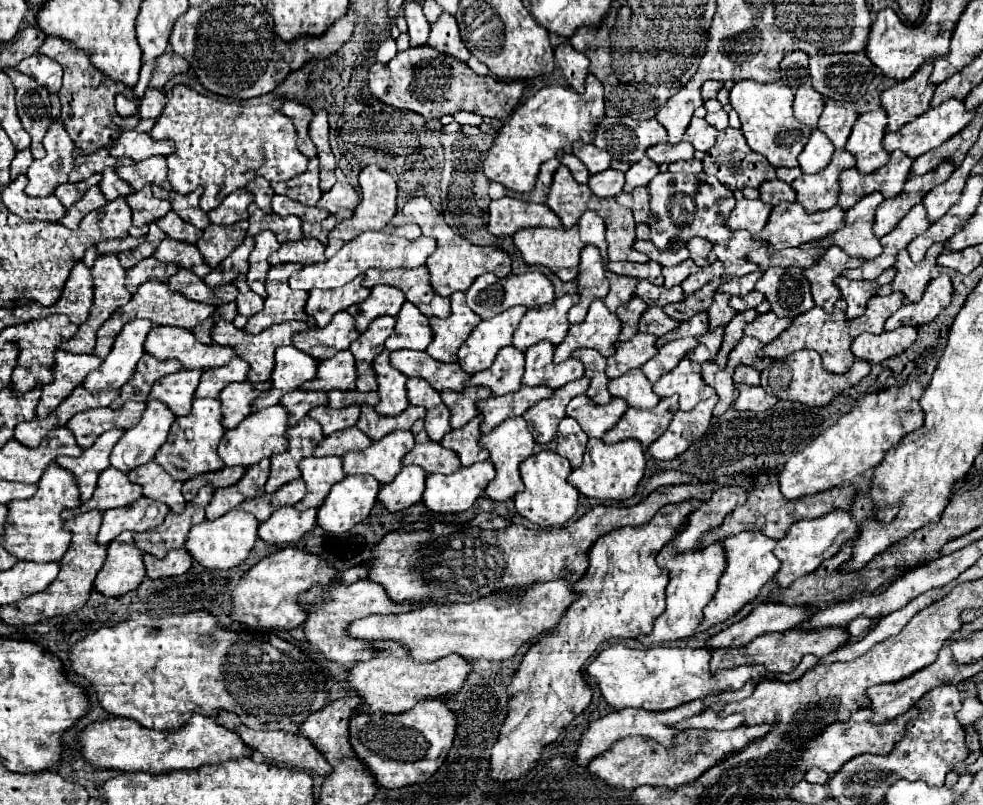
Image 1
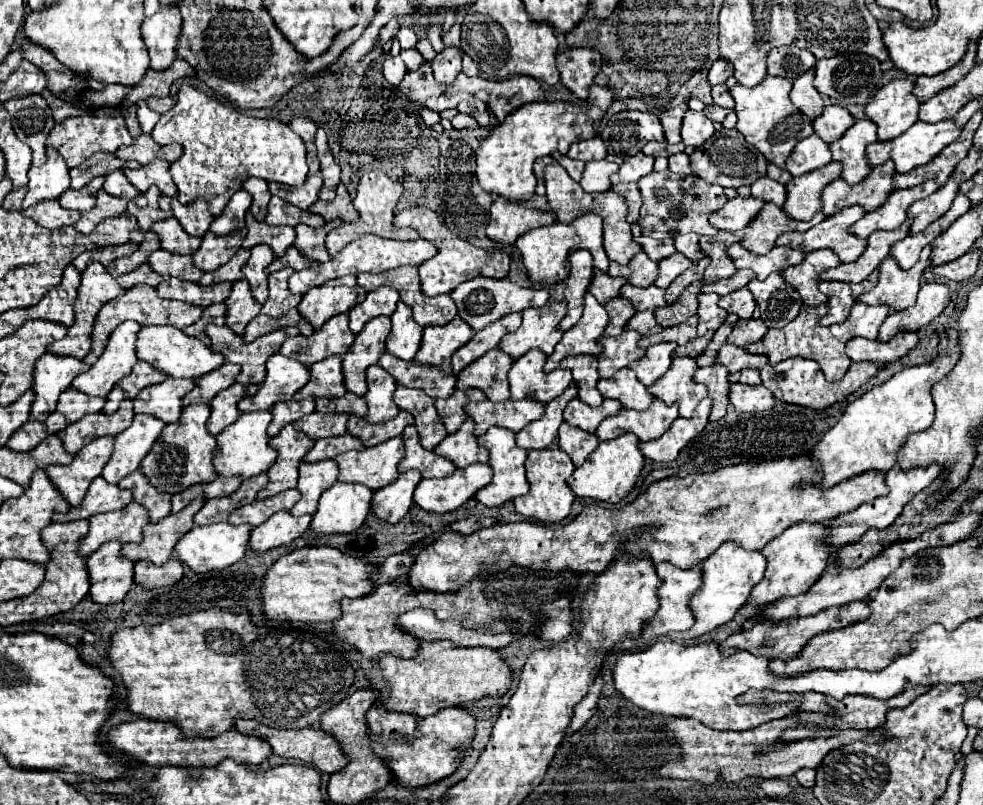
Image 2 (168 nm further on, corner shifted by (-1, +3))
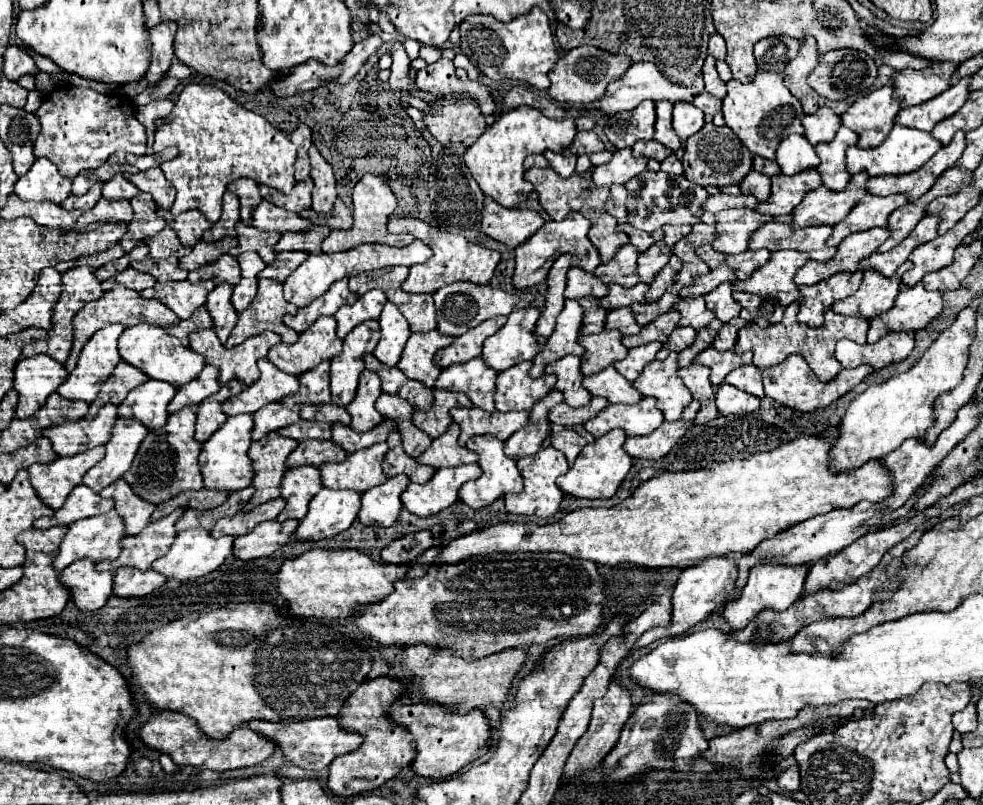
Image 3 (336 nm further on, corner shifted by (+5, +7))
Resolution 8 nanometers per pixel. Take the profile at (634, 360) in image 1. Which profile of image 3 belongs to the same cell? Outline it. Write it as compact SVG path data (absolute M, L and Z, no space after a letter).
M603 330L599 334L579 336L579 344L585 348L581 358L581 372L591 376L611 366L613 362L623 360L627 356L627 348L621 344L621 338L623 336L619 330Z

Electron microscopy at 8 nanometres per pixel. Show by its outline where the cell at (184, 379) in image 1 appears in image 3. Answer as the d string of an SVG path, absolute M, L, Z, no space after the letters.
M147 380L135 390L127 394L127 398L119 404L121 418L137 418L149 430L157 430L167 422L167 404L173 400L177 388L169 386L169 382Z

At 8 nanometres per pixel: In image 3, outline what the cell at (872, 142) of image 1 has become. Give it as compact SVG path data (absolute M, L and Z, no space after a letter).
M841 126L835 140L815 146L815 152L821 158L821 164L817 166L817 170L827 188L843 190L849 184L851 174L847 172L847 166L845 166L845 150L855 142L857 142L857 134Z

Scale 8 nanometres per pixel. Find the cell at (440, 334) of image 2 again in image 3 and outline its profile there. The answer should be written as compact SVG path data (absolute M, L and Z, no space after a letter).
M439 330L433 332L425 332L425 334L411 334L411 338L405 344L405 350L401 354L401 360L397 364L397 368L413 378L423 382L425 386L433 386L437 376L441 374L441 368L433 362L433 356L439 348L449 346L455 338L453 336L445 336Z

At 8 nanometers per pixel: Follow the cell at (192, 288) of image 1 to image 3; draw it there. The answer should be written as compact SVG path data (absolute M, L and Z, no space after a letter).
M157 282L153 288L143 290L143 298L161 300L169 306L181 320L189 318L199 306L205 304L211 288L209 282Z

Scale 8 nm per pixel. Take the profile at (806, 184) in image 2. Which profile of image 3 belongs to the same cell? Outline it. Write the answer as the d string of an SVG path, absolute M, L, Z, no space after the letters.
M809 168L805 172L799 172L795 176L773 176L771 178L771 198L767 202L757 204L757 212L767 216L783 216L791 214L795 206L801 202L801 198L809 192L819 188L821 174L817 174L815 168Z

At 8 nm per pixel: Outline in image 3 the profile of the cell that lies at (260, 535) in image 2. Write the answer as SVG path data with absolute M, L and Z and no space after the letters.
M299 520L261 522L249 534L235 538L233 552L241 560L271 556L275 550L279 550L283 544L289 542L289 538L297 530L297 526L299 526Z

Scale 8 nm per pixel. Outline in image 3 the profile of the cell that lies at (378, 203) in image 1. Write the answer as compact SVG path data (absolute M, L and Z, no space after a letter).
M365 174L353 188L353 226L349 230L331 230L331 234L321 244L323 252L327 252L327 254L343 252L343 250L355 248L357 244L363 244L363 242L381 242L381 244L389 244L389 246L411 244L415 240L413 236L409 236L409 234L397 236L397 234L387 232L387 218L395 210L395 206L397 206L397 200L395 200L395 194L391 192L391 188L387 186L387 182L381 176Z

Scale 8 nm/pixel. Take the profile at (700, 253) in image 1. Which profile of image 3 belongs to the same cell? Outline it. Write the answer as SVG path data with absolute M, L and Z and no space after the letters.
M665 226L663 228L663 232L665 232L665 248L673 248L681 238L685 238L689 232L691 232L691 226Z

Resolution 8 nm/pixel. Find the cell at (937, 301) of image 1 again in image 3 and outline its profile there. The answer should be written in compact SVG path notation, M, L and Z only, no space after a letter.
M919 282L917 286L899 292L893 310L871 320L867 342L873 344L885 334L893 332L915 332L925 328L943 310L943 298L937 290L925 290Z

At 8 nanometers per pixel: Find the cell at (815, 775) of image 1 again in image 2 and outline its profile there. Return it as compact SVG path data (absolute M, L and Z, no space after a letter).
M803 768L803 770L795 772L795 778L797 778L797 782L799 782L801 786L813 788L813 784L815 784L815 770L813 770L813 768Z

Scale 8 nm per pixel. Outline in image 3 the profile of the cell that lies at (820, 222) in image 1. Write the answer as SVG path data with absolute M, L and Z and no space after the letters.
M753 208L723 210L717 214L717 240L713 242L713 248L725 254L741 254L749 248L753 230L759 230L769 220L791 224L791 214L769 218L765 214L757 214Z

